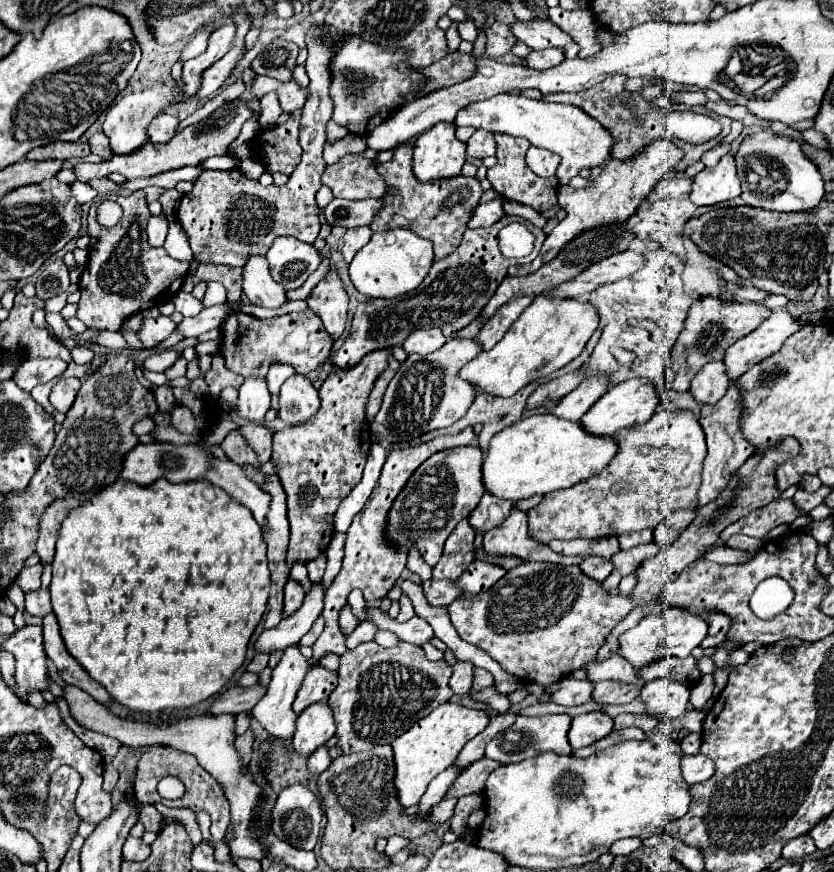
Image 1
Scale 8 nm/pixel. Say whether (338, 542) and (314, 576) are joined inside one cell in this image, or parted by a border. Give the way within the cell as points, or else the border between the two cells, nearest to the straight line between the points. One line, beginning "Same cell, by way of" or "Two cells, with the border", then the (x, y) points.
Two cells, with the border (320, 583), (322, 577), (324, 576), (327, 565), (327, 555), (325, 553)

